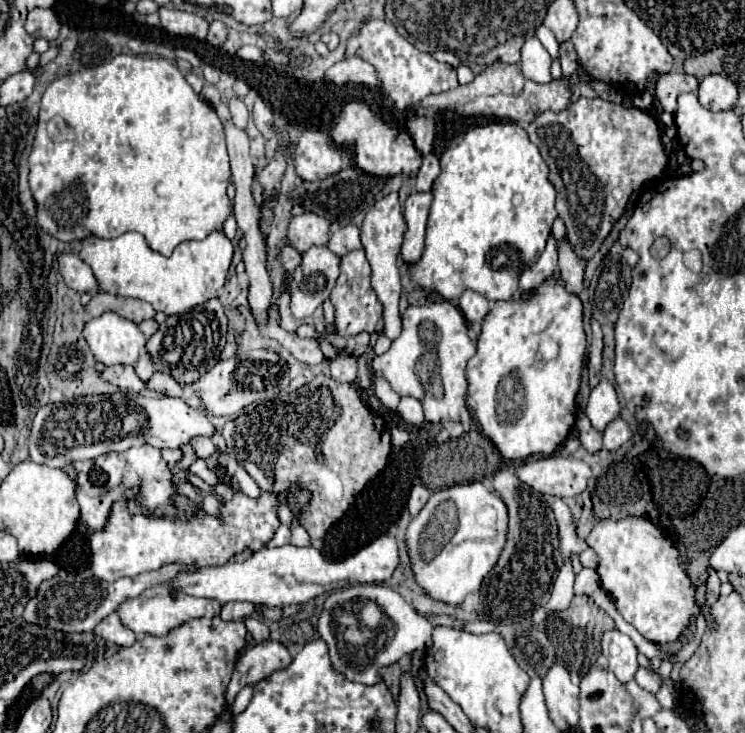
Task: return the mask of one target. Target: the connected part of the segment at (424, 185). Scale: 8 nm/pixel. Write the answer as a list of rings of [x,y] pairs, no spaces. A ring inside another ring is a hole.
[[[427,153],[423,157],[423,165],[415,177],[415,189],[417,191],[429,191],[433,181],[439,175],[439,157],[435,153]]]

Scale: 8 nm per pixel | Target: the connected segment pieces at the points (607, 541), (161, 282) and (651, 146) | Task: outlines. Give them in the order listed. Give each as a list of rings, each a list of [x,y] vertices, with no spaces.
[[[625,517],[619,521],[601,519],[587,537],[587,545],[599,555],[601,587],[609,593],[617,611],[629,621],[645,639],[655,643],[673,643],[681,631],[697,617],[699,605],[695,601],[695,587],[679,565],[679,553],[671,539],[667,539],[649,519]]]
[[[131,231],[115,239],[99,239],[91,235],[83,241],[79,257],[93,269],[105,293],[141,299],[151,303],[155,311],[163,311],[165,315],[179,315],[213,299],[225,285],[233,259],[233,245],[223,233],[213,231],[201,241],[179,243],[171,257],[163,257],[149,247],[141,233]]]
[[[579,97],[559,113],[545,111],[537,115],[537,119],[529,123],[527,135],[533,143],[537,143],[543,159],[549,163],[549,181],[557,189],[557,213],[567,227],[569,243],[573,245],[577,257],[583,261],[589,261],[599,251],[613,223],[623,215],[631,193],[639,189],[645,181],[651,181],[661,175],[667,163],[659,127],[653,117],[635,107],[625,109],[599,97]]]

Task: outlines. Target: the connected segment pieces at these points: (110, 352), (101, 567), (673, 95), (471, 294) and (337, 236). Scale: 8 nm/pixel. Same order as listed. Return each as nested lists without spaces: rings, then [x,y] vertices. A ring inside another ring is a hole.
[[[105,313],[91,319],[83,335],[93,351],[95,359],[103,365],[135,365],[139,351],[147,339],[133,321],[121,319],[117,313]]]
[[[291,489],[283,493],[261,491],[261,495],[253,499],[243,491],[235,491],[231,501],[219,505],[219,517],[205,513],[201,505],[185,517],[153,517],[147,513],[131,515],[127,501],[117,501],[109,511],[105,527],[91,535],[91,569],[97,579],[111,583],[119,577],[135,577],[139,573],[157,571],[169,563],[211,565],[229,561],[233,555],[243,551],[257,553],[271,541],[281,525],[277,507],[283,505],[289,493]]]
[[[665,73],[659,77],[655,95],[667,113],[675,113],[681,93],[697,93],[699,81],[687,73]]]
[[[465,291],[457,305],[469,323],[483,323],[485,315],[489,313],[489,301],[475,291]]]
[[[345,225],[339,227],[337,231],[331,233],[331,239],[327,243],[327,247],[337,253],[337,255],[347,255],[349,251],[361,249],[361,239],[359,239],[359,227],[357,225]]]

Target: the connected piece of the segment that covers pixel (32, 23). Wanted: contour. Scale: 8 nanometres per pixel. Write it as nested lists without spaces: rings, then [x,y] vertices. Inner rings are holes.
[[[33,9],[27,15],[25,31],[31,37],[43,37],[51,43],[59,35],[59,21],[51,9]]]

